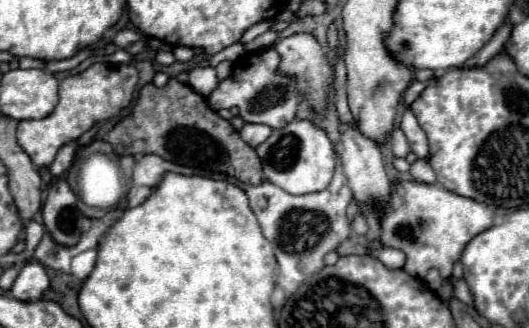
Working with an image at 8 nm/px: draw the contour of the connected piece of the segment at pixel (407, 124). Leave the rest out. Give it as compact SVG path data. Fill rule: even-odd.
M408 109L404 115L402 115L402 123L400 123L400 129L404 131L412 151L416 153L418 159L426 159L428 157L428 139L426 139L426 133L424 129L418 125L416 117L412 115L412 111Z

